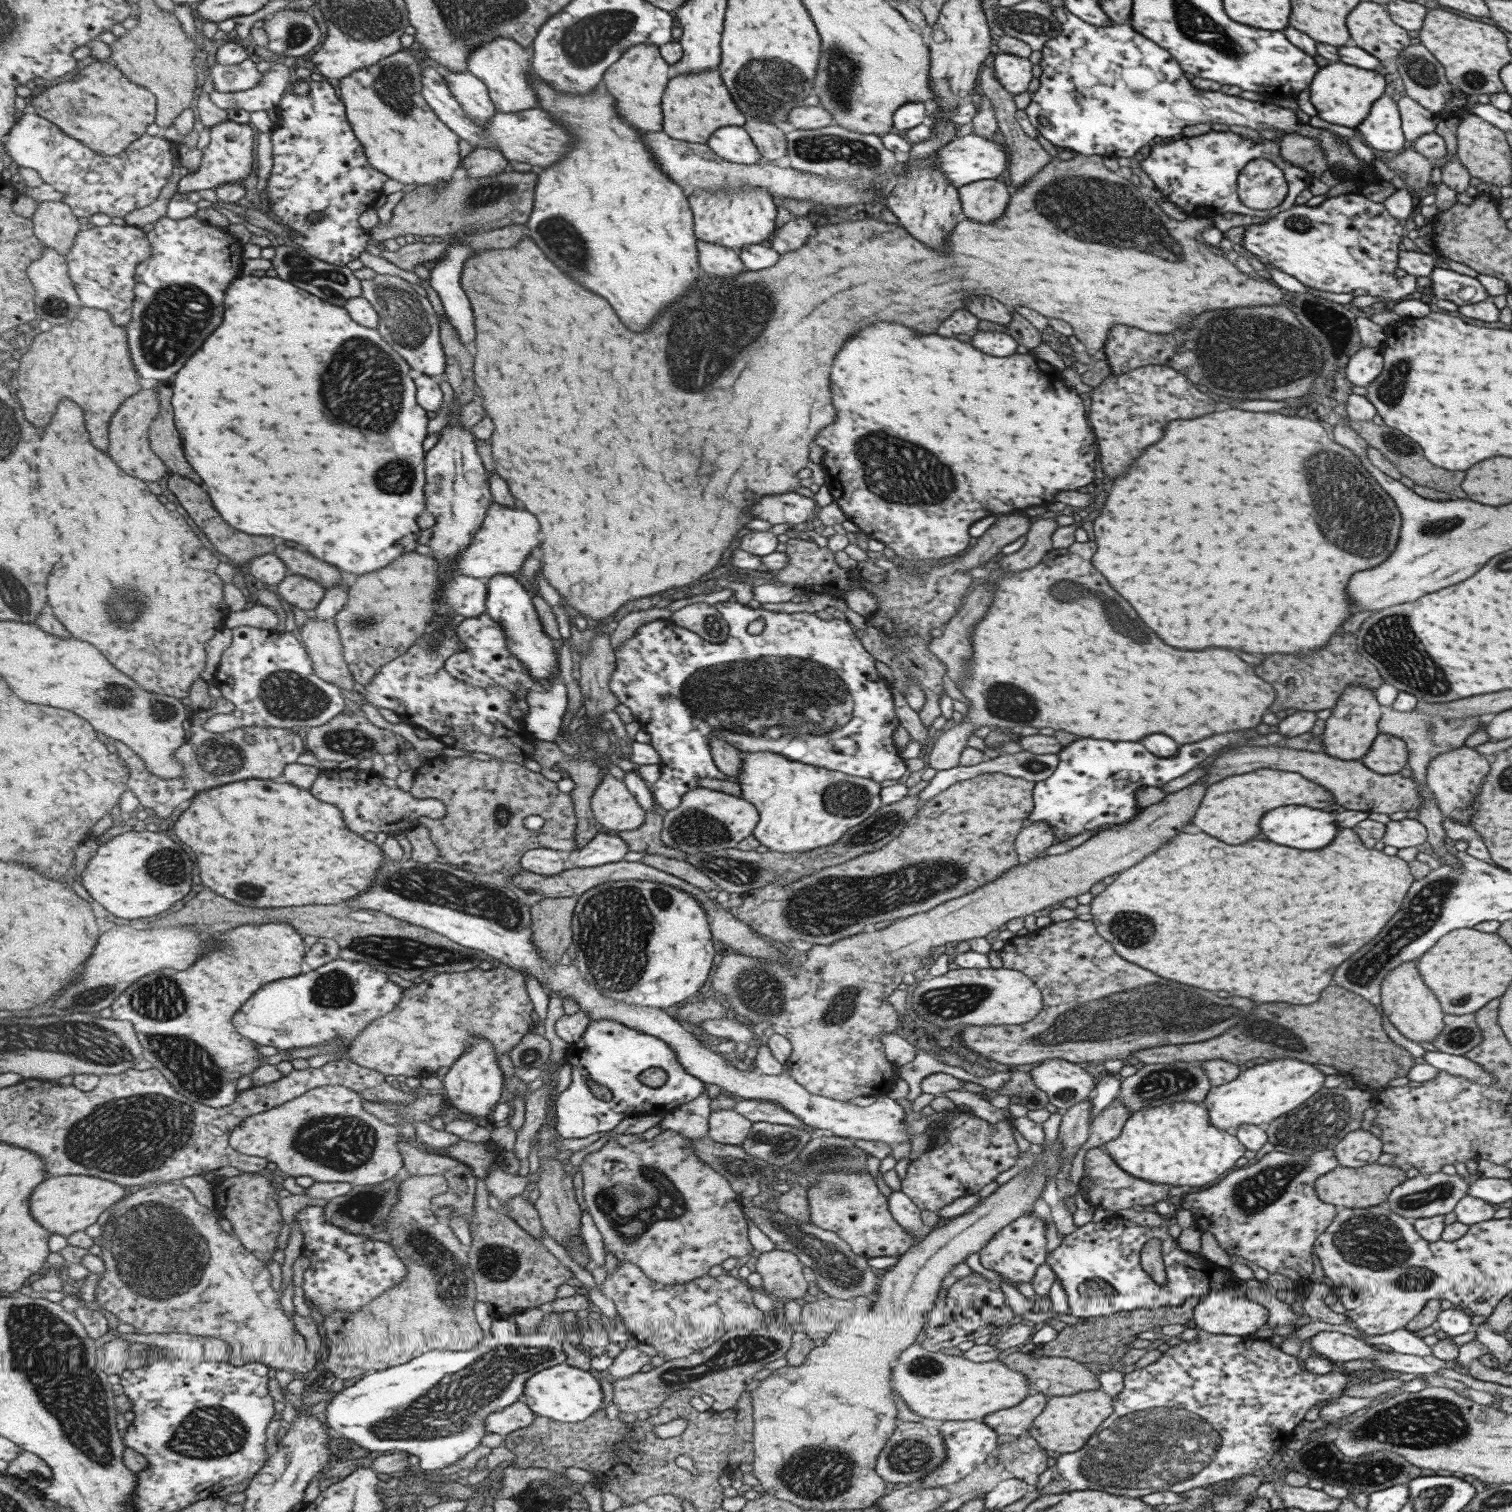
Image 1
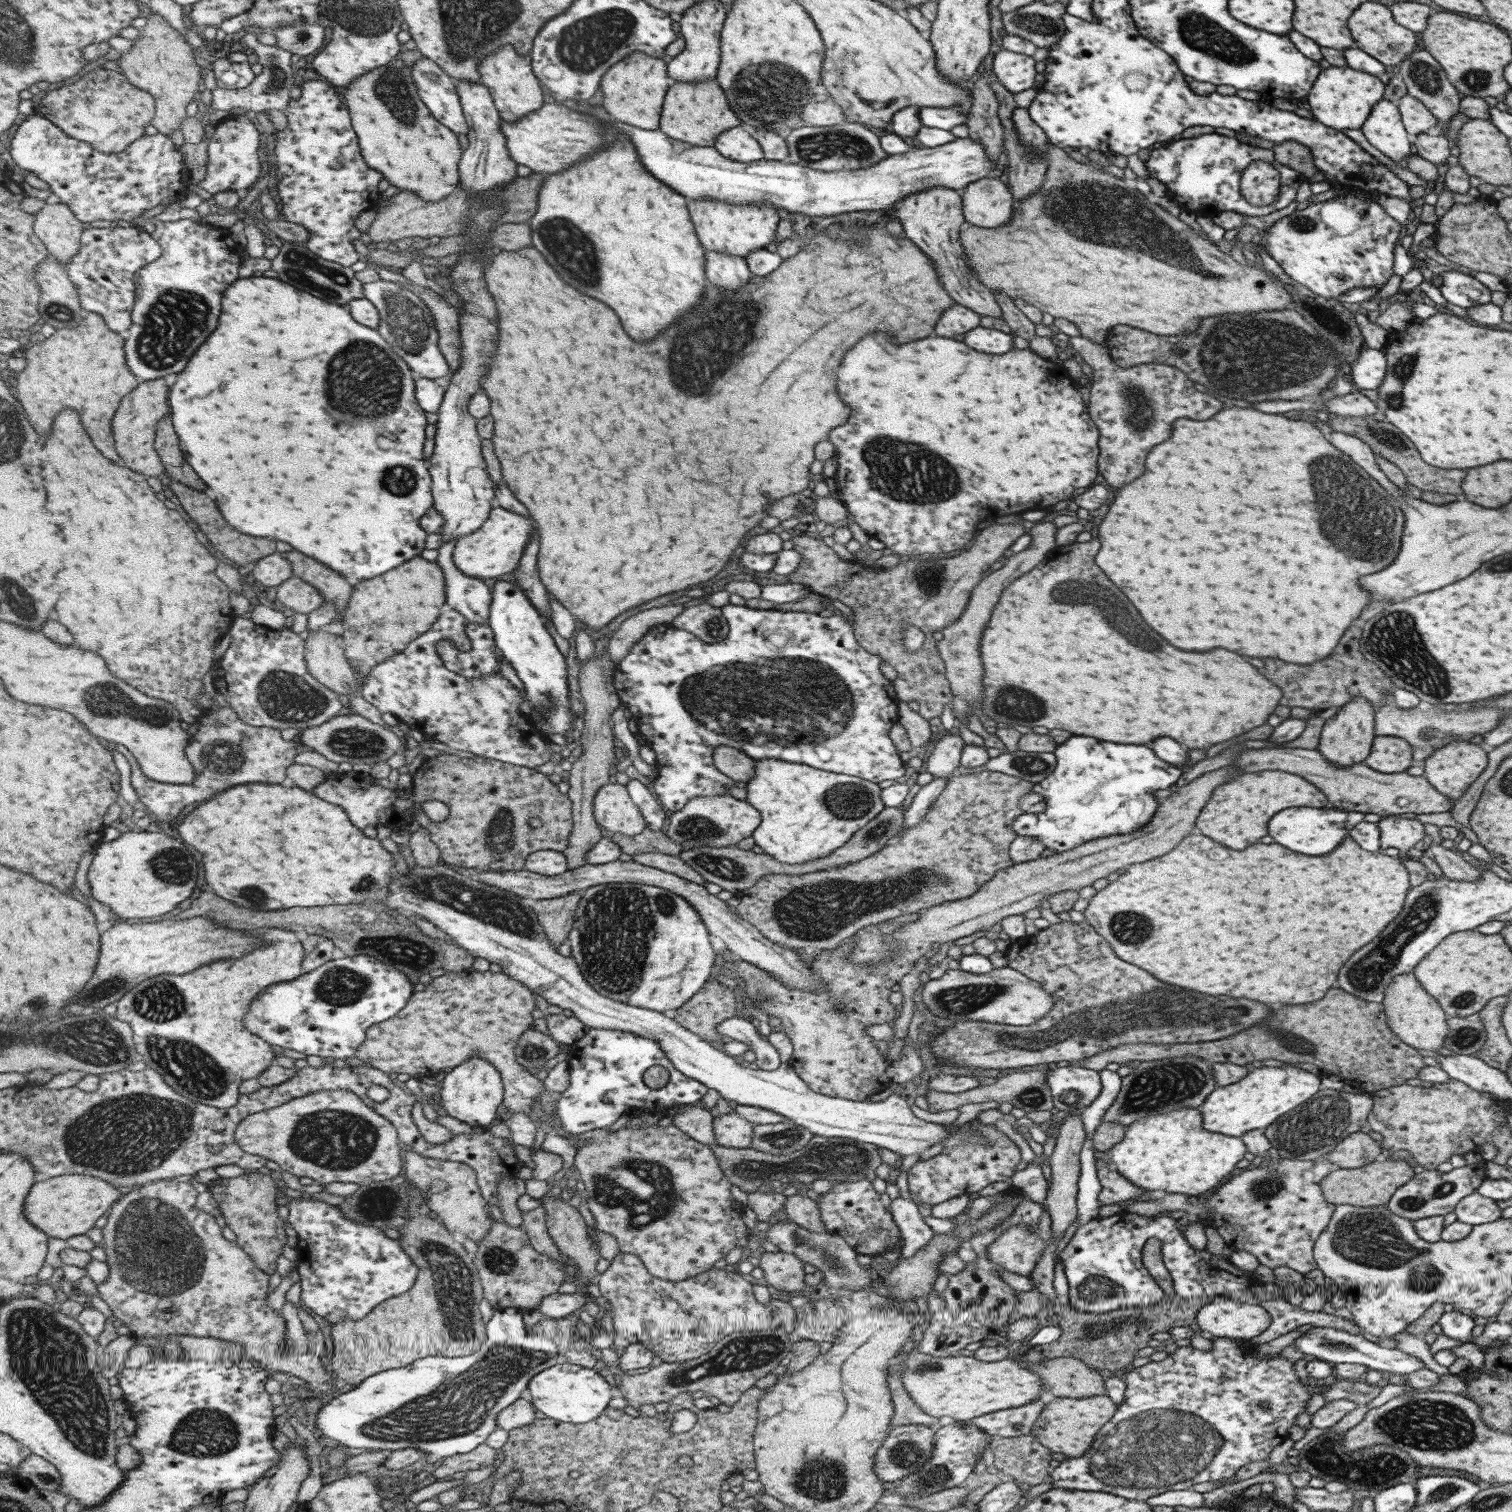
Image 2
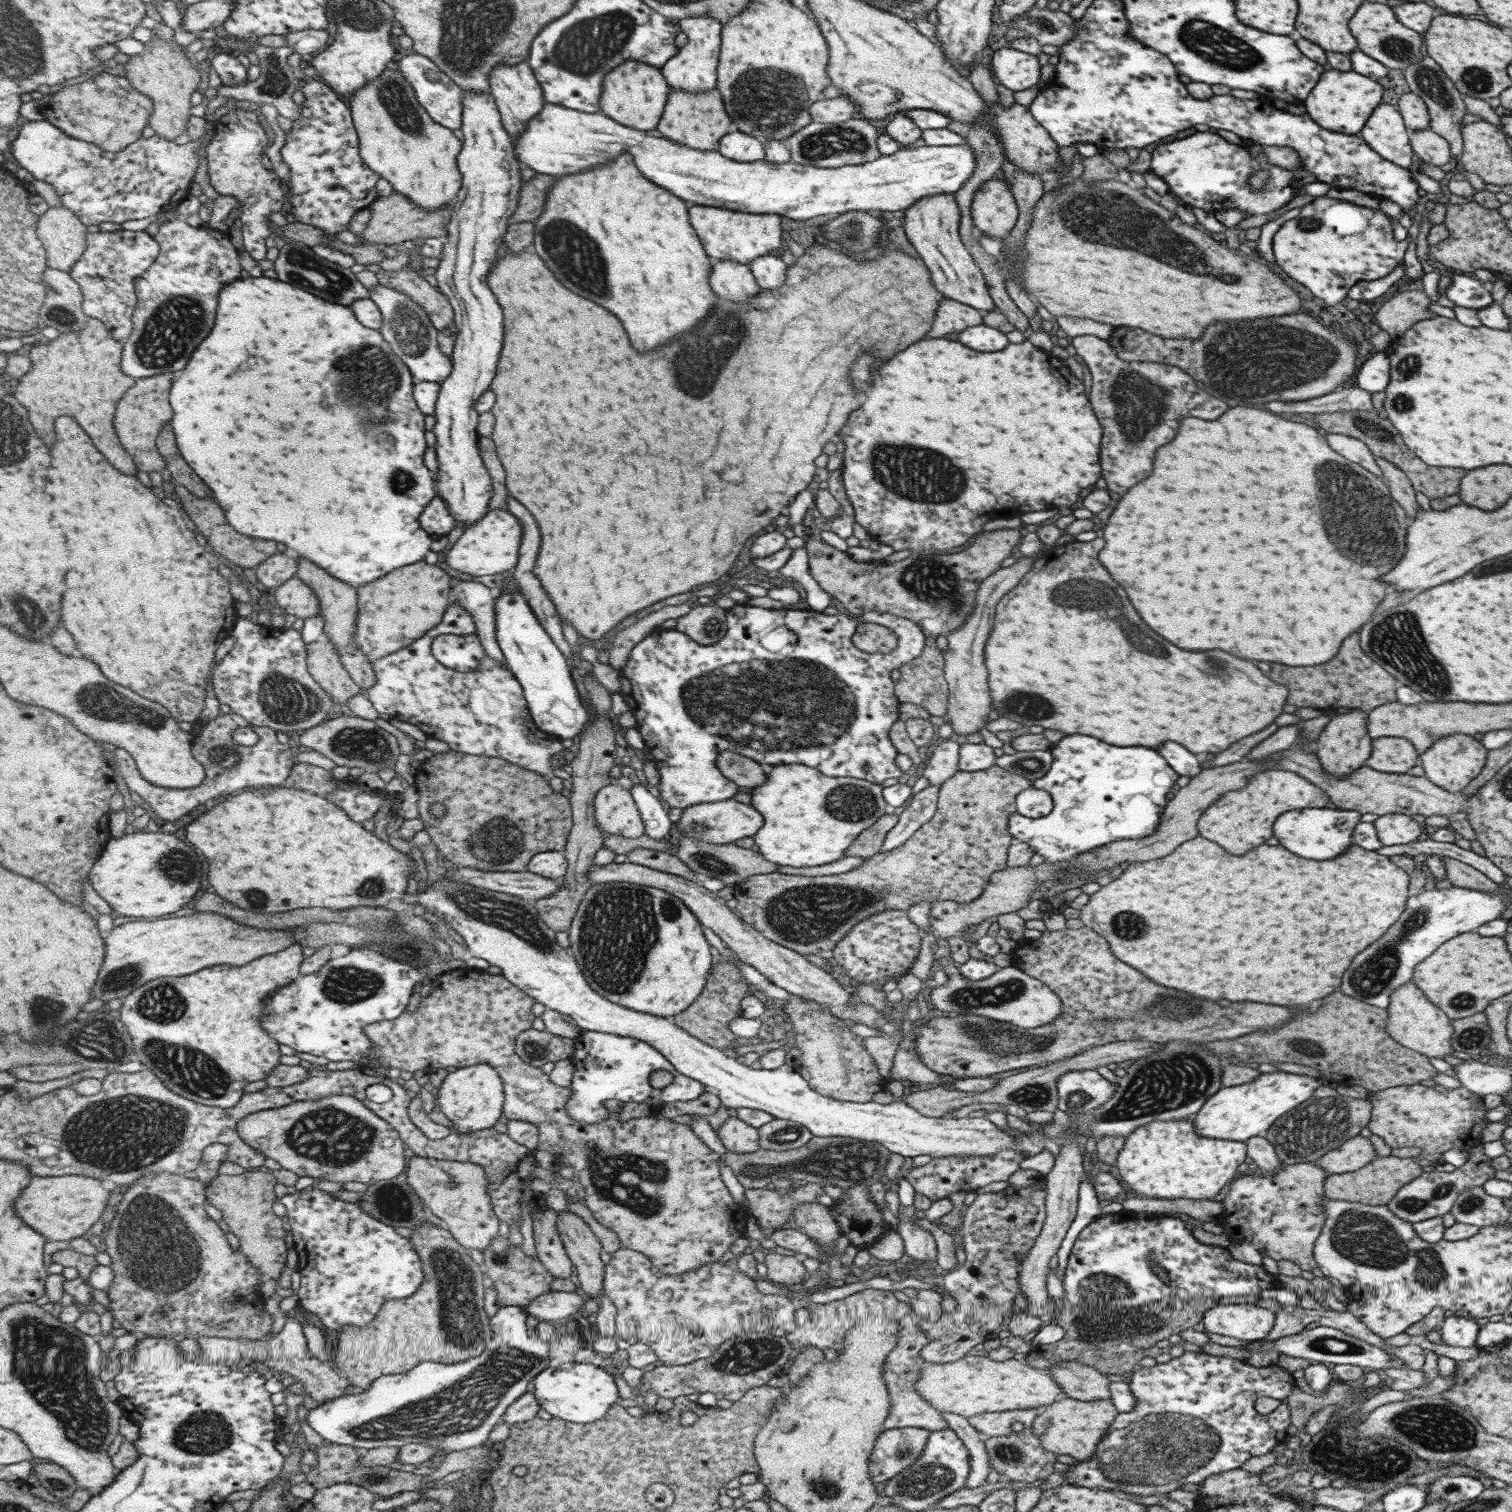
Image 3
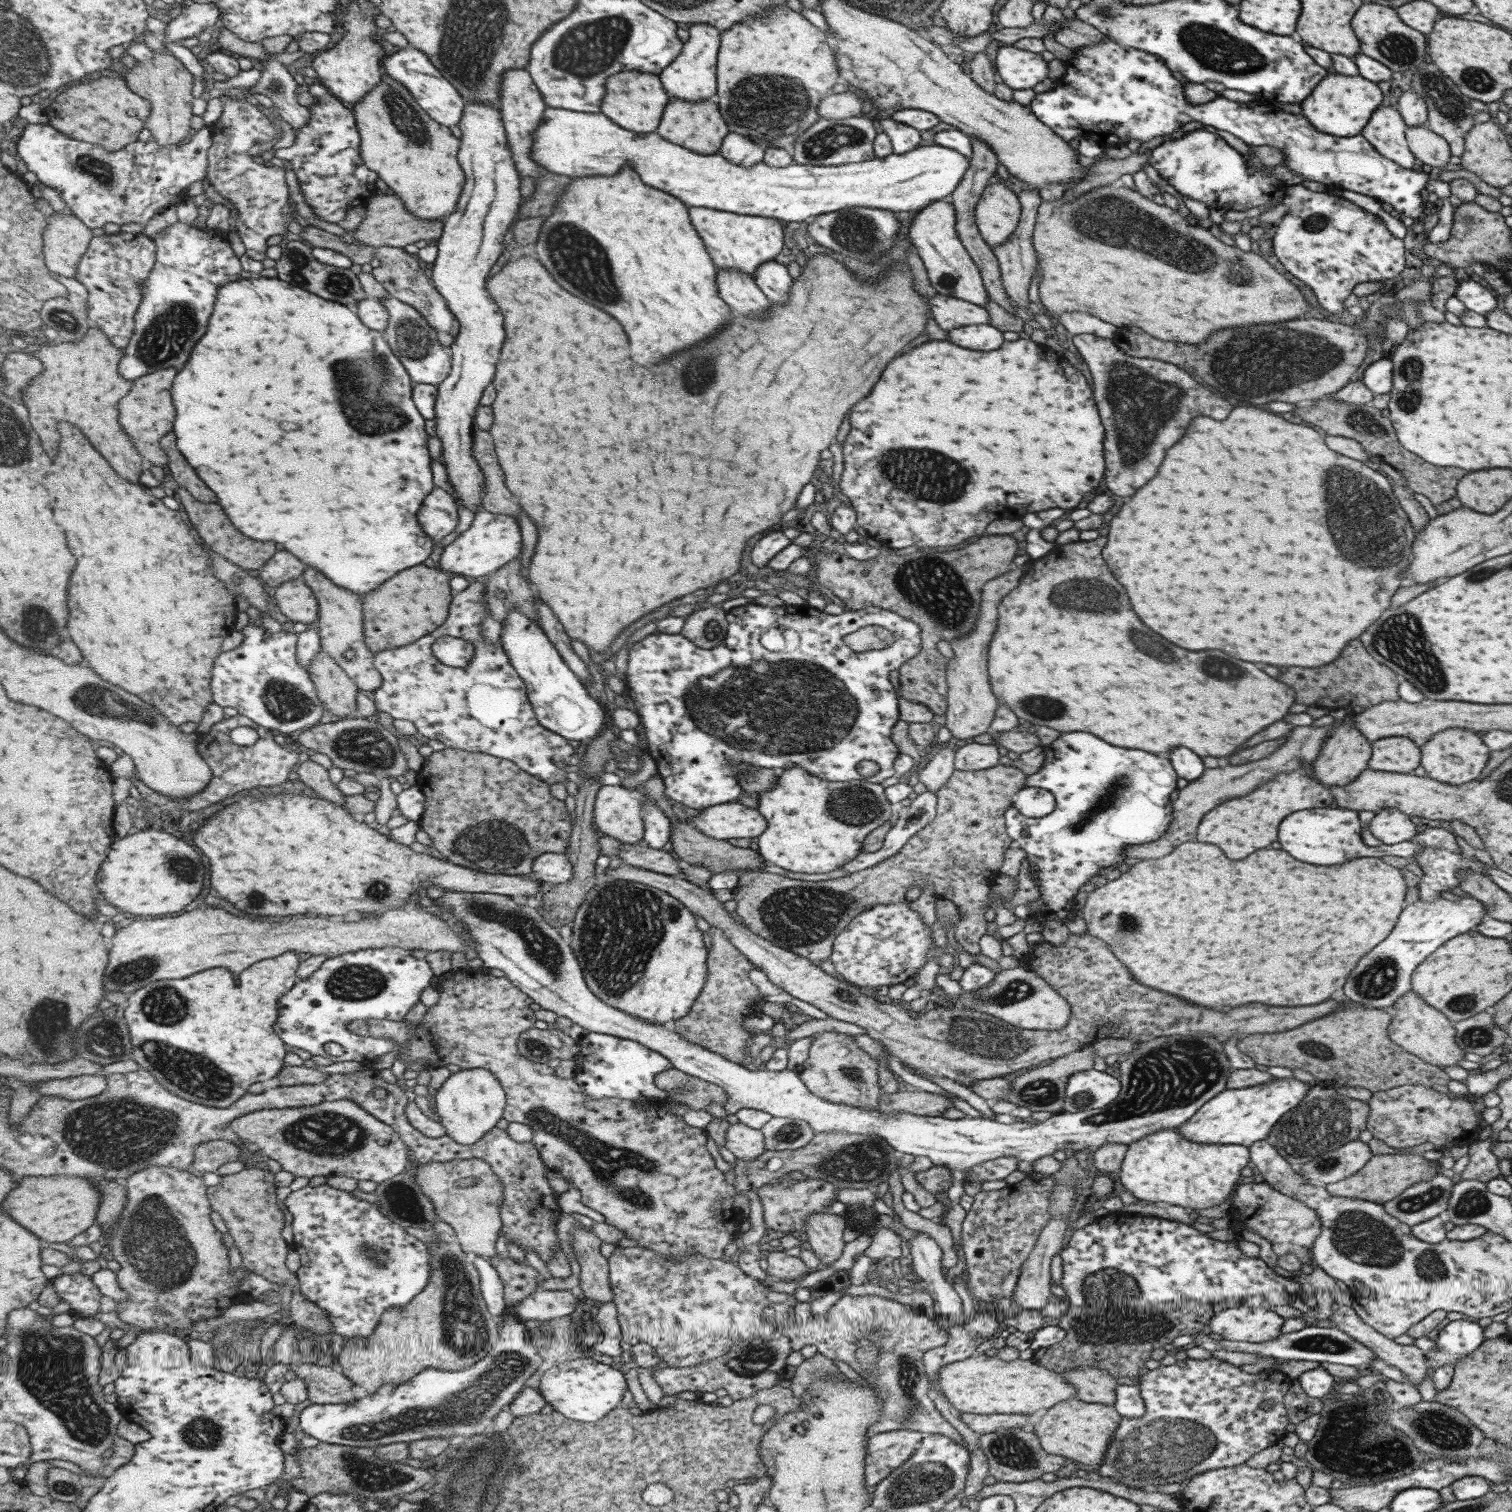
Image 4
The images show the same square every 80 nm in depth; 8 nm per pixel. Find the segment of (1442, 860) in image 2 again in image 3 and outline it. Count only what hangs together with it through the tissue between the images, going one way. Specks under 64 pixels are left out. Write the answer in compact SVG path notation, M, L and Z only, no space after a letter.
M1444 857L1444 876L1452 884L1458 887L1470 888L1484 893L1498 893L1501 885L1489 880L1482 872L1475 870L1465 863Z

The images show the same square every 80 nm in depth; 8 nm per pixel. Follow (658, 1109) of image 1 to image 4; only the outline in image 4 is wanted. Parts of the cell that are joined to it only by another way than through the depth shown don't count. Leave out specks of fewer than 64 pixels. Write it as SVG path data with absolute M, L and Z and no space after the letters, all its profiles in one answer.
M588 1032L576 1041L578 1053L574 1056L575 1072L572 1079L581 1084L582 1091L593 1100L617 1097L623 1100L651 1101L669 1100L671 1091L658 1089L653 1085L653 1076L669 1070L671 1063L658 1052L646 1046L621 1037Z

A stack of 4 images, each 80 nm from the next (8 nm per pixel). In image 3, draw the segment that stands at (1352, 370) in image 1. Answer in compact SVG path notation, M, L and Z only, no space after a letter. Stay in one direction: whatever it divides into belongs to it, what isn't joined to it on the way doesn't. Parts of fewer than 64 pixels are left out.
M1376 351L1357 364L1354 385L1367 392L1381 392L1389 380L1389 360L1386 351Z

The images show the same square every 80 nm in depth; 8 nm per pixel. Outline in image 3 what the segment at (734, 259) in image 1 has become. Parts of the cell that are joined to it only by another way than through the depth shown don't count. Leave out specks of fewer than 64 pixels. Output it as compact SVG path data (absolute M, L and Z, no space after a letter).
M712 260L708 283L714 294L736 303L746 303L756 297L760 288L757 286L748 266L731 260Z

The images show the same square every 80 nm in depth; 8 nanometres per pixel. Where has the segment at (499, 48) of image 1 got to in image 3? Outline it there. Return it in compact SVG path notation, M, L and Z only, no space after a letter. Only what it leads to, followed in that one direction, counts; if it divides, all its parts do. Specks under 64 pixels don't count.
M523 61L515 66L499 63L494 71L490 72L491 92L495 97L499 110L502 112L502 121L513 140L521 139L531 120L537 118L546 106L546 96L542 84L535 76L530 61Z

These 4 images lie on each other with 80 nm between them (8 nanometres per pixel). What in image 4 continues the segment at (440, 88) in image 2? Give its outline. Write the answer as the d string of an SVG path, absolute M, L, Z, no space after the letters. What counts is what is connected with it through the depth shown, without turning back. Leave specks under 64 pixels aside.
M409 44L396 53L387 55L383 67L387 75L391 75L395 80L410 88L418 103L430 113L433 120L448 127L458 126L461 122L463 113L466 111L467 100L459 89L444 76L438 65L435 65L427 56L427 53Z

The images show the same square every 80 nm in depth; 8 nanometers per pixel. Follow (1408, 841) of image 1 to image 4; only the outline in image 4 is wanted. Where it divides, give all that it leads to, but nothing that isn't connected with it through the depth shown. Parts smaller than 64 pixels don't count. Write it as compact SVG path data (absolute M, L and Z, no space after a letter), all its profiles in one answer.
M1382 808L1368 823L1370 833L1386 846L1411 841L1419 828L1396 808Z

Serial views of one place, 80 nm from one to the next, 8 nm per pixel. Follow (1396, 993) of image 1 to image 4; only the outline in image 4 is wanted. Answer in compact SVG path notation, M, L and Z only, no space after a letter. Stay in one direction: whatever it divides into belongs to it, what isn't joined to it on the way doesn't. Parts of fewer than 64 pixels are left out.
M1409 989L1404 995L1399 996L1392 1004L1395 1014L1387 1025L1388 1037L1401 1048L1404 1048L1412 1055L1418 1056L1423 1062L1442 1066L1455 1066L1457 1061L1463 1059L1464 1053L1455 1044L1455 1029L1442 1012L1425 1004L1425 1001Z

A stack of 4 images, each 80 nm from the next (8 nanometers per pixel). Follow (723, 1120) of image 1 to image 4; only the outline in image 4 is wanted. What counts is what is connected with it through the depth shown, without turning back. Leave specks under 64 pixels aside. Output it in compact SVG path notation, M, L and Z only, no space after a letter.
M732 1120L725 1132L723 1145L737 1160L755 1160L765 1150L760 1130Z

